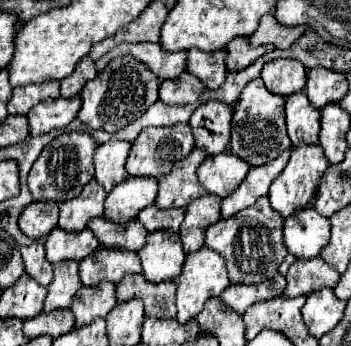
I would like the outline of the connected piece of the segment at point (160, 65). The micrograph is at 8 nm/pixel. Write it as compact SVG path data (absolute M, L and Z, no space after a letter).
M122 42L116 48L112 48L106 56L96 60L98 72L102 72L110 60L126 54L144 62L160 80L178 78L186 70L186 52L166 52L160 44L150 44L150 42L142 42L142 44Z

